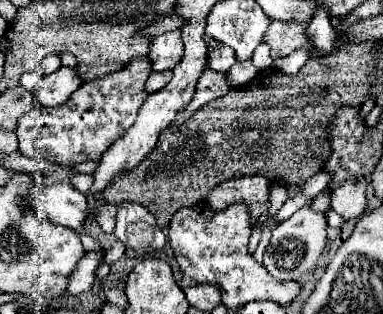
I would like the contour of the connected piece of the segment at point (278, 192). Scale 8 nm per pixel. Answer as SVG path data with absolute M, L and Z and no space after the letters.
M272 186L270 190L270 208L268 208L268 214L274 216L278 212L278 208L284 204L286 200L286 188L284 186Z

